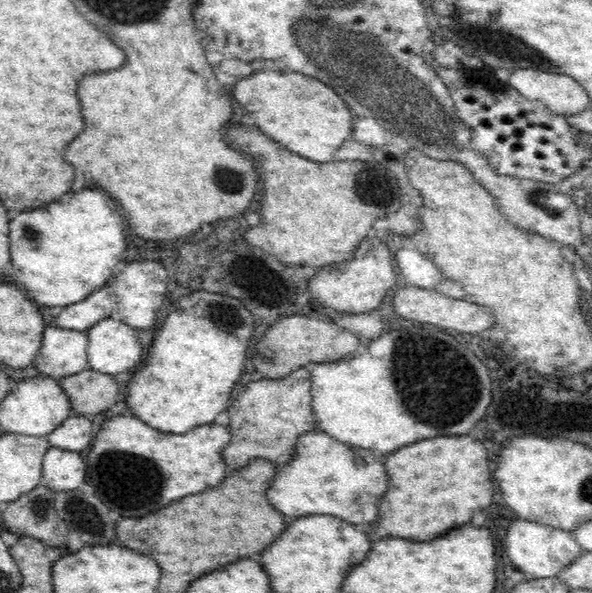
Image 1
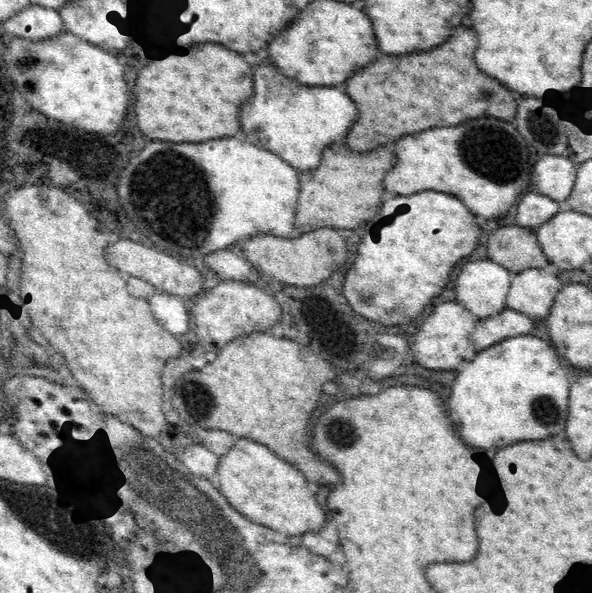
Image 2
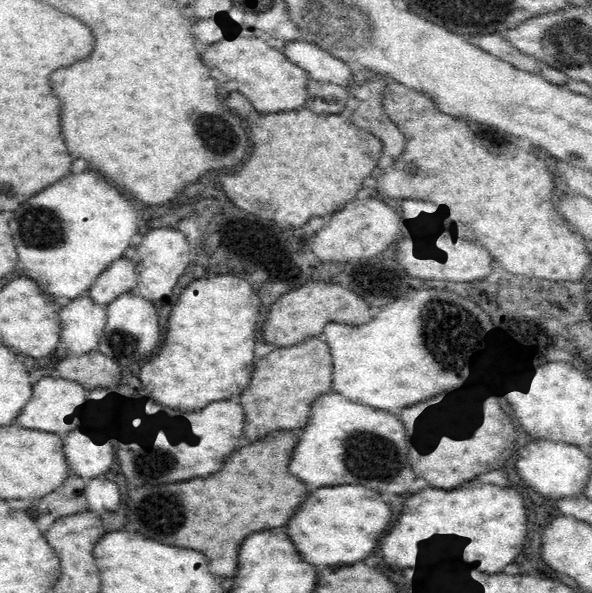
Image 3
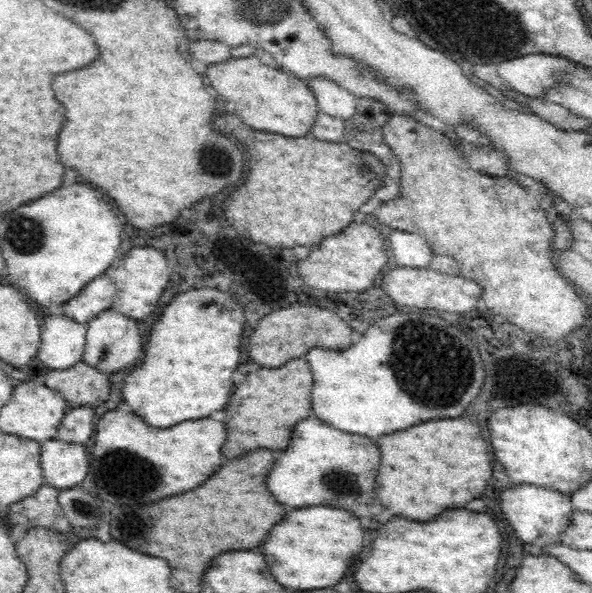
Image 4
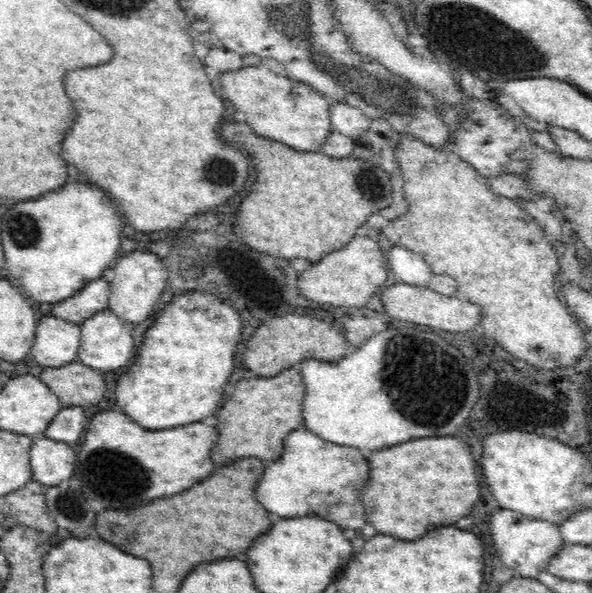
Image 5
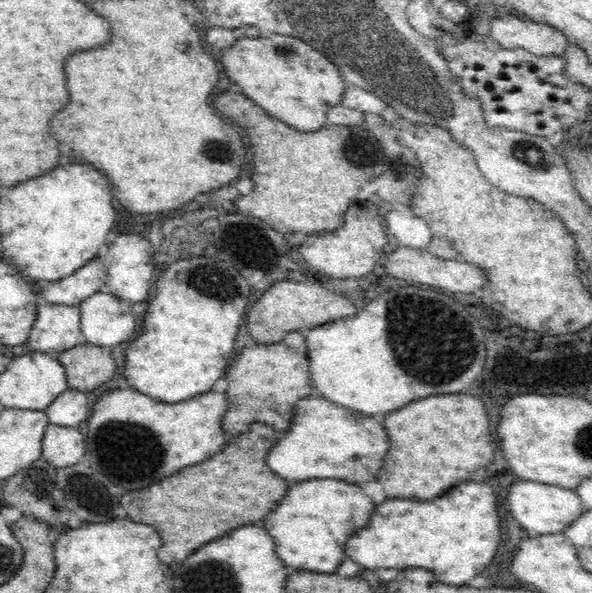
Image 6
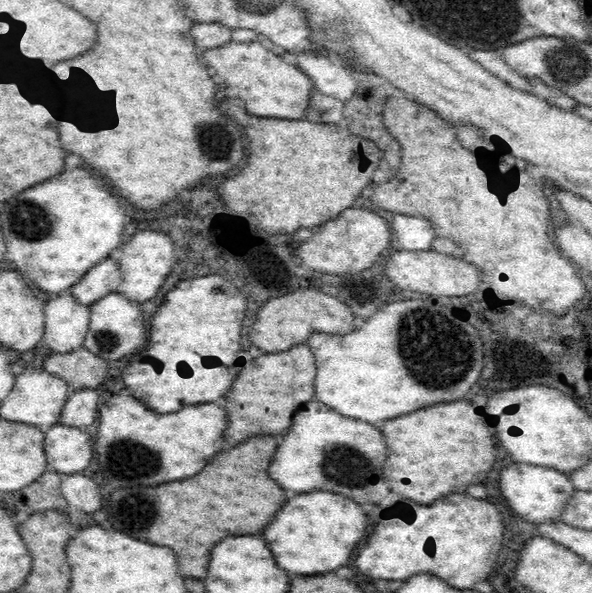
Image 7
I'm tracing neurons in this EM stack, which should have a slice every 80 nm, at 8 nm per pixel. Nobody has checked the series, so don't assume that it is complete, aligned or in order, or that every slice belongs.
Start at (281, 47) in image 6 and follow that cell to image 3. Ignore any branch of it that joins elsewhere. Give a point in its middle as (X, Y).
(275, 84)

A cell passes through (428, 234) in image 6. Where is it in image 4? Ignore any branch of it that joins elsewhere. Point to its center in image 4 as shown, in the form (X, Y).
(410, 250)

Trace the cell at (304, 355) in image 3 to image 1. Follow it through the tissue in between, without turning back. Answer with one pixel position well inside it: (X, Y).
(268, 417)

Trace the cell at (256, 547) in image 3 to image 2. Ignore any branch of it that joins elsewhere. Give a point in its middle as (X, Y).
(412, 9)

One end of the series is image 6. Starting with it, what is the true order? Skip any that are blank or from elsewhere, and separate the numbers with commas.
6, 1, 2, 5, 4, 7, 3

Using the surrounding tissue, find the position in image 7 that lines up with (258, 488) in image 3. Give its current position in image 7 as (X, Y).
(231, 491)

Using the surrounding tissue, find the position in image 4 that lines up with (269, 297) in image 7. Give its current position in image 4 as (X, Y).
(263, 310)

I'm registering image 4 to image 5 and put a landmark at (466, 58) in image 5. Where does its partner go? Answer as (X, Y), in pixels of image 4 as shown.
(457, 40)

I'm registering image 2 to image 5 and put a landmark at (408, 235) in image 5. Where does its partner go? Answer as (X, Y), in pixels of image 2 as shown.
(168, 346)

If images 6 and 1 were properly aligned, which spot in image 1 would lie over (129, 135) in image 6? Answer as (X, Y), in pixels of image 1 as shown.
(146, 166)

